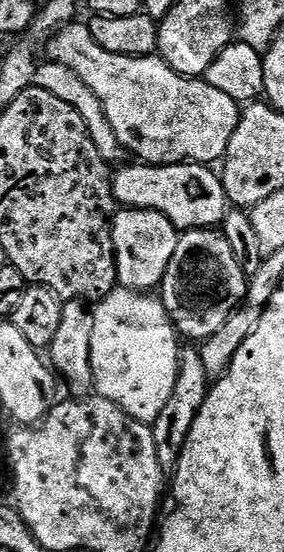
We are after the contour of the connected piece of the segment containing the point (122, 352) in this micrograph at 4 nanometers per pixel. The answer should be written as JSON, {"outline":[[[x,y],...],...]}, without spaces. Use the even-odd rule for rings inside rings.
{"outline":[[[116,286],[104,300],[98,301],[93,308],[93,342],[91,343],[91,365],[93,366],[93,378],[95,379],[94,391],[100,396],[104,396],[109,402],[121,406],[125,414],[129,414],[137,422],[142,424],[154,424],[157,414],[161,414],[162,408],[169,403],[169,398],[173,394],[173,386],[177,383],[177,370],[179,369],[179,354],[181,351],[181,337],[175,330],[175,324],[169,318],[165,310],[162,299],[158,295],[148,294],[143,290],[124,288]]]}

